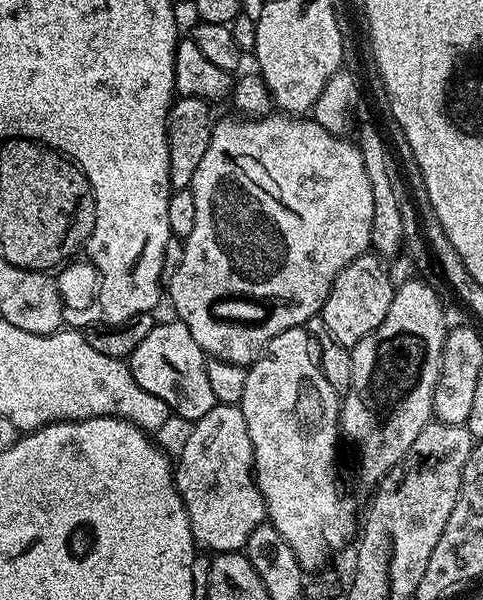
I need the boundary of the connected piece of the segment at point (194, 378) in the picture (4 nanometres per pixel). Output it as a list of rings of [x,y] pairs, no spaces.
[[[171,318],[165,322],[158,322],[150,330],[150,334],[146,334],[145,340],[138,346],[138,350],[134,350],[134,354],[129,356],[126,363],[131,370],[134,382],[148,392],[154,394],[156,398],[162,398],[162,402],[166,402],[169,413],[181,416],[187,422],[194,422],[198,418],[202,418],[202,414],[207,414],[216,404],[214,398],[214,390],[210,387],[210,381],[206,375],[206,366],[208,360],[206,354],[198,346],[198,342],[194,342],[194,334],[190,334],[190,330],[186,330],[186,326],[179,318]]]

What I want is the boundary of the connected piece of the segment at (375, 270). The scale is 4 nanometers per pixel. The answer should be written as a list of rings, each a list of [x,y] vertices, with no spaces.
[[[365,254],[354,258],[350,266],[340,271],[318,315],[323,320],[328,333],[337,342],[351,346],[362,342],[366,334],[382,326],[382,318],[386,318],[386,310],[390,310],[390,302],[395,293],[394,281],[389,276],[385,261],[379,255]]]

